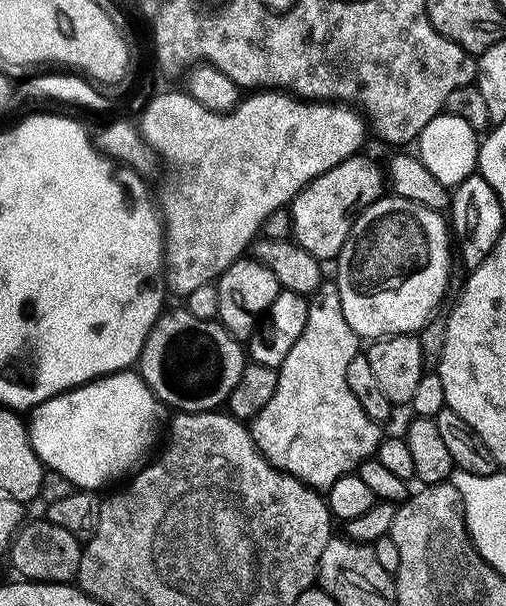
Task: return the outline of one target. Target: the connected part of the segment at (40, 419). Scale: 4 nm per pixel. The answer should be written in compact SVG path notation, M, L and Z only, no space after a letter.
M122 371L108 373L106 377L88 381L78 389L68 389L66 393L47 399L32 410L33 418L28 418L27 428L33 450L39 455L46 470L58 472L77 489L97 491L100 490L100 485L105 485L112 479L113 472L128 474L138 464L136 461L156 443L157 432L160 429L162 432L163 429L161 412L161 402L142 381L140 372Z

